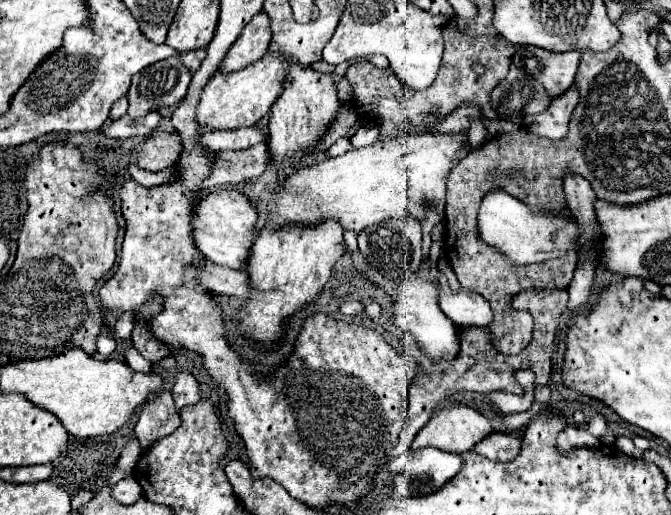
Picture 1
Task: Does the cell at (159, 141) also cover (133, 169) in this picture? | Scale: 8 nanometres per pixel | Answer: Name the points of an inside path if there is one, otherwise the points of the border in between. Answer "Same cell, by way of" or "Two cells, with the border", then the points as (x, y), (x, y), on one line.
Two cells, with the border (137, 164), (138, 166), (140, 166), (140, 168), (155, 173), (164, 171), (166, 170), (166, 168), (171, 168), (172, 166), (175, 166)

